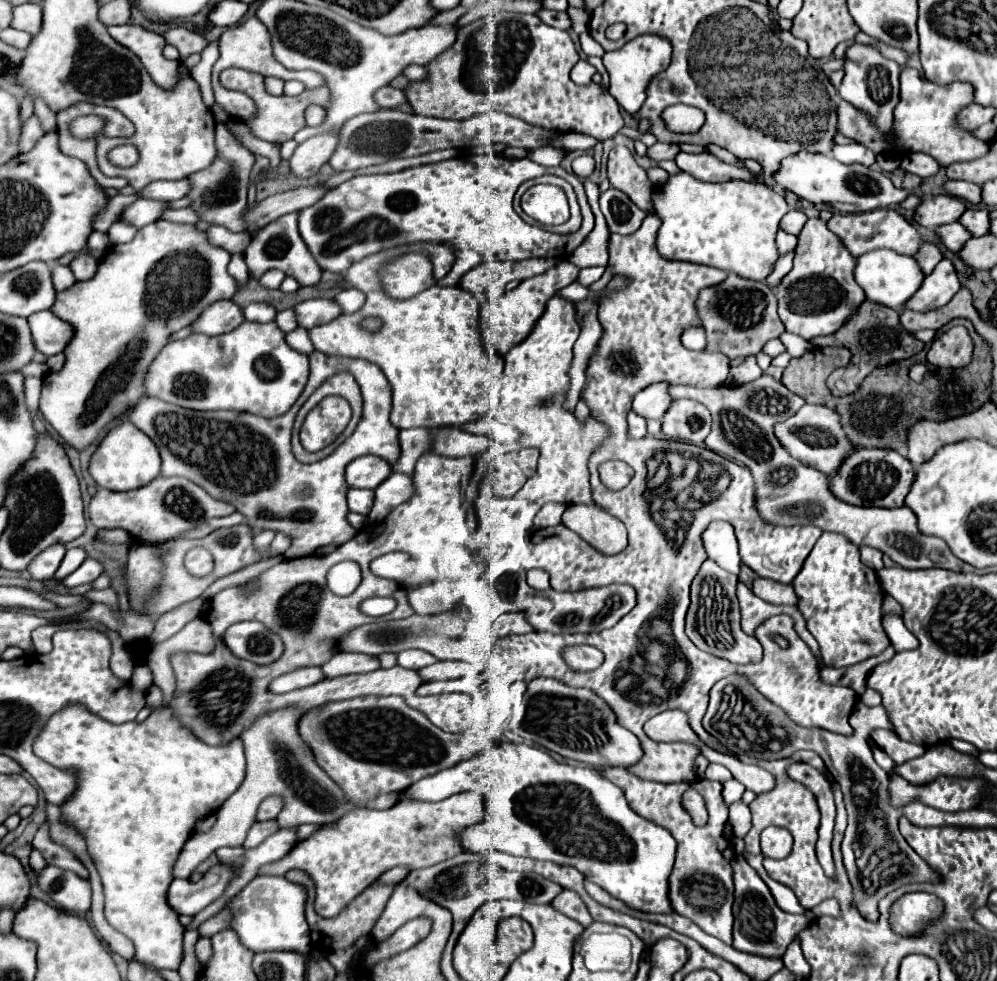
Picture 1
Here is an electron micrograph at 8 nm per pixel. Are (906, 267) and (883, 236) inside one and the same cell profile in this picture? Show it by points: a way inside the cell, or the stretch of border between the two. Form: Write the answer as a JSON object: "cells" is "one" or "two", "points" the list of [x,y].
{"cells":"two","points":[[856,258],[863,256],[866,252],[876,251],[877,249],[888,249],[889,251],[894,251],[898,254],[913,257]]}

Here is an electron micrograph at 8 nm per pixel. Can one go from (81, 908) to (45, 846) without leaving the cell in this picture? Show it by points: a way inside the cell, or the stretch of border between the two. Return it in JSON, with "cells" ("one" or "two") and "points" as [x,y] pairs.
{"cells":"two","points":[[47,865],[52,865],[70,872],[75,872],[81,879],[88,880]]}

